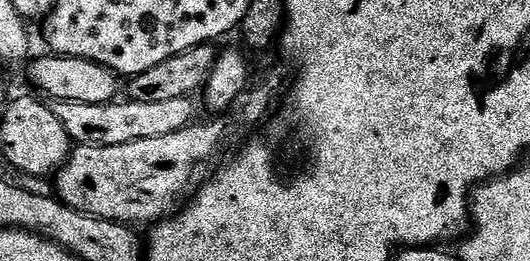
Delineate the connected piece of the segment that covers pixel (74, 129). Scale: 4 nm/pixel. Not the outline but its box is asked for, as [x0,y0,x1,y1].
[52,96,198,146]

